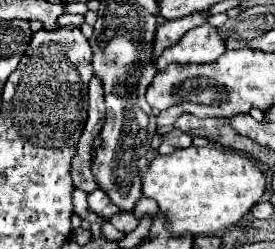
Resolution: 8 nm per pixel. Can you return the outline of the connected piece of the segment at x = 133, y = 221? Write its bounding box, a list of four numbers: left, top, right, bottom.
[109,211,139,233]

